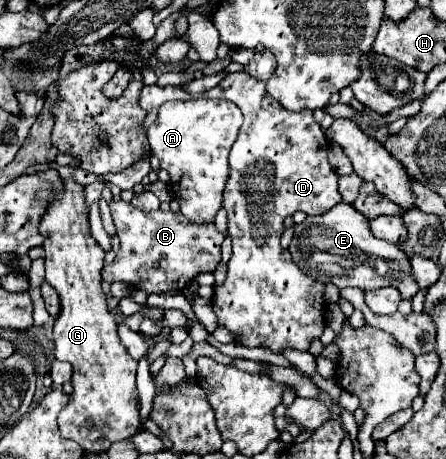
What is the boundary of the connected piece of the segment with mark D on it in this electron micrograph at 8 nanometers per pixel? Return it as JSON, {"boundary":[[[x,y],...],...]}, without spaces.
{"boundary":[[[245,71],[227,73],[225,79],[213,89],[201,93],[199,97],[221,97],[231,99],[239,109],[243,109],[245,123],[237,141],[229,153],[229,179],[223,191],[223,209],[229,219],[229,237],[233,241],[233,255],[227,263],[227,279],[221,285],[215,285],[215,293],[211,299],[213,311],[217,315],[217,323],[227,327],[239,343],[247,347],[269,347],[275,353],[281,353],[285,347],[307,351],[309,341],[321,337],[325,319],[325,303],[323,303],[323,283],[307,277],[291,259],[289,251],[279,245],[279,237],[283,233],[285,217],[295,211],[303,211],[307,215],[319,215],[329,211],[333,205],[341,201],[341,193],[337,189],[337,173],[331,169],[327,161],[327,137],[323,129],[315,123],[313,111],[287,111],[277,99],[267,93],[265,81],[251,79]]]}

